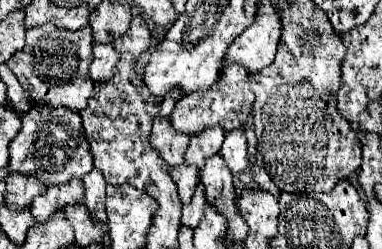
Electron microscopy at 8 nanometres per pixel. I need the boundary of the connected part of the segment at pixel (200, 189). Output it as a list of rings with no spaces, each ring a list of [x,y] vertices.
[[[198,184],[192,202],[184,204],[184,208],[182,208],[182,226],[196,228],[198,222],[202,220],[204,210],[206,210],[206,192],[204,192],[204,186]]]

